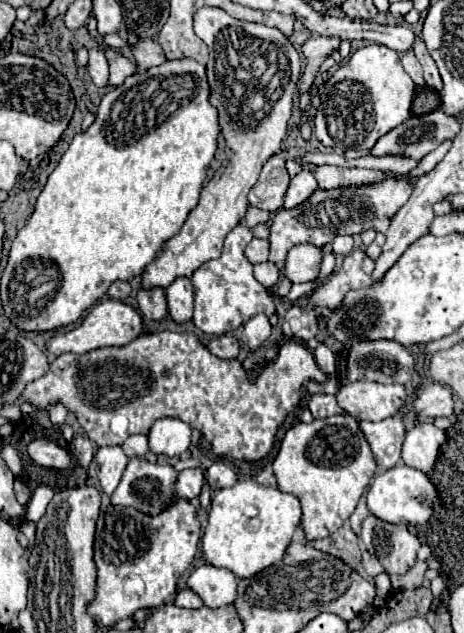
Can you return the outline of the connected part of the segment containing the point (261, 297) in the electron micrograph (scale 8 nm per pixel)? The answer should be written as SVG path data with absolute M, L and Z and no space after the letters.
M243 224L235 226L227 238L221 252L221 258L209 260L203 266L199 266L193 276L193 288L195 288L195 314L193 324L211 336L231 334L237 326L253 318L255 314L267 314L271 316L275 312L275 300L265 292L265 286L261 286L253 278L253 264L245 258L245 246L253 240L253 234Z

